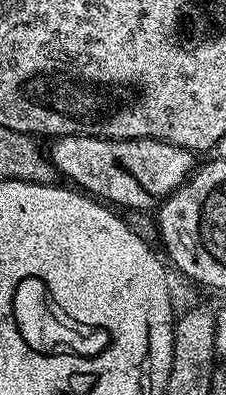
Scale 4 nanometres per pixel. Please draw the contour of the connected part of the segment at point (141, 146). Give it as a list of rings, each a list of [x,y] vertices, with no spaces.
[[[68,135],[53,138],[49,145],[48,156],[55,174],[62,176],[63,173],[71,186],[103,203],[138,209],[134,211],[153,210],[175,193],[196,168],[196,157],[190,150],[156,139],[113,141],[103,137]]]

